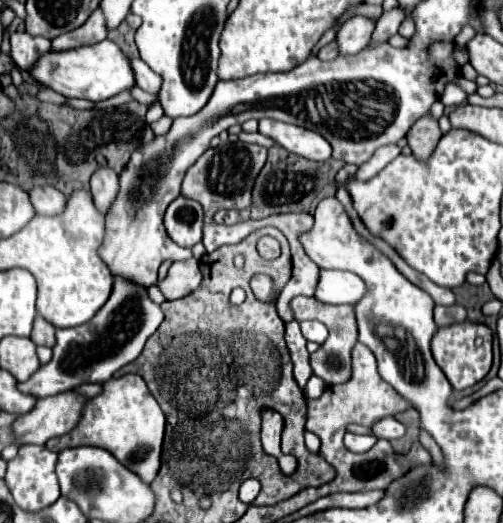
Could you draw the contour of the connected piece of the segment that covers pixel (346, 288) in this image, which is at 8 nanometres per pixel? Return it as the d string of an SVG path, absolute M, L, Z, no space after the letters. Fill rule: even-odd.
M321 270L315 298L325 304L357 304L365 296L365 282L351 272Z

